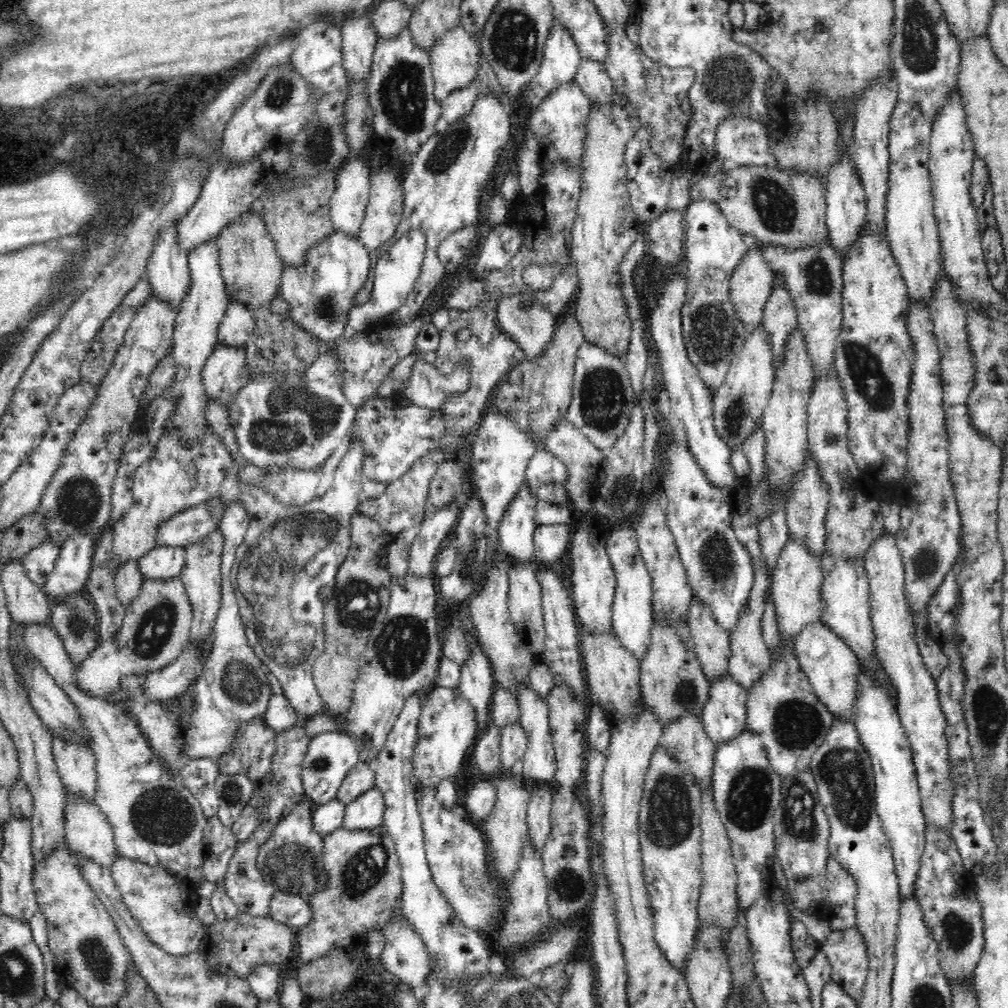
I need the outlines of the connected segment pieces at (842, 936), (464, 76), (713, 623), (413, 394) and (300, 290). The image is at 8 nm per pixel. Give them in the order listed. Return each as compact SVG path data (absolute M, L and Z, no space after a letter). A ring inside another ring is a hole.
M859 928L832 931L819 945L831 964L831 981L858 1003L869 968L868 949Z
M458 23L450 30L447 30L429 50L429 57L435 81L434 97L436 103L441 103L458 88L466 88L468 84L472 84L476 78L480 80L480 64L479 60L482 56L482 50L477 46L477 41L472 33L468 33L466 29Z
M693 596L689 607L687 624L692 633L696 657L707 680L716 682L716 677L728 673L731 651L728 631L722 629L708 603L700 597Z
M416 359L408 387L403 390L404 400L428 410L439 410L443 402L454 393L452 380L438 372L433 363L425 359Z
M335 230L327 239L318 241L306 251L305 263L299 269L283 266L279 296L290 304L286 315L302 330L324 343L332 343L340 335L347 335L348 311L356 305L353 298L369 279L369 270L369 250L358 236Z

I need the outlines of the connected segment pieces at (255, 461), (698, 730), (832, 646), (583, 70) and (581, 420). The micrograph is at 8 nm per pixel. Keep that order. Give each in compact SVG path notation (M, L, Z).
M322 352L316 360L301 374L254 373L249 381L234 395L229 404L229 423L233 426L235 440L239 453L249 464L259 470L280 470L284 467L300 467L300 469L315 469L324 465L332 456L337 446L342 444L342 438L348 434L357 407L354 406L341 389L341 374L336 353Z
M687 714L668 721L658 744L694 775L700 791L712 789L716 744L706 734L702 718Z
M821 622L808 624L794 639L794 654L800 663L800 668L809 678L809 684L818 699L830 709L833 715L854 723L853 706L855 699L858 698L857 672L860 668L854 651L838 637L838 634L834 633L834 630Z
M581 57L576 83L582 88L591 104L610 106L614 94L616 94L613 81L605 70L603 62Z
M588 341L579 346L575 359L573 389L567 419L603 452L621 437L635 407L635 392L624 360Z

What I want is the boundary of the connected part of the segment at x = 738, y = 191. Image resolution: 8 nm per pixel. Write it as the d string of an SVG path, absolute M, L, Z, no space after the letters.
M748 165L734 169L728 168L714 176L703 176L692 188L690 188L691 200L709 201L718 206L725 215L730 226L738 229L741 233L752 234L758 242L764 246L784 245L786 247L809 247L824 243L829 238L826 224L826 200L825 185L816 173L796 171L796 169L782 169L778 166L766 167Z

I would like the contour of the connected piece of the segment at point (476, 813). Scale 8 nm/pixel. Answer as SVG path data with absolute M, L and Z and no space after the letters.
M490 778L480 780L468 791L466 796L467 817L482 825L482 820L493 812L497 799L497 788Z

